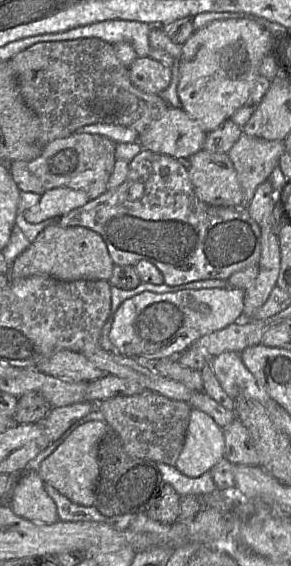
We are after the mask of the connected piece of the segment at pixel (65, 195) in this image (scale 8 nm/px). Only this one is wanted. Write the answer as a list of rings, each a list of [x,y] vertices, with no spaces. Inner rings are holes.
[[[57,187],[44,192],[37,204],[24,212],[24,218],[32,223],[66,215],[85,205],[91,199],[83,190]]]

